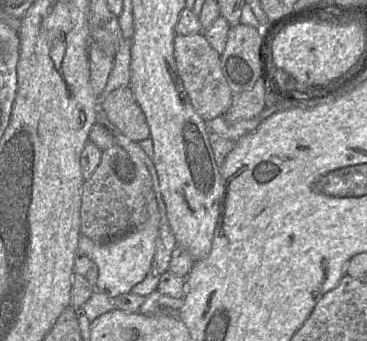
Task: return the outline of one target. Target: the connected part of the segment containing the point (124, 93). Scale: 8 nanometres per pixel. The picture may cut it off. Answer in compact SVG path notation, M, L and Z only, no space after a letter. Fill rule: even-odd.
M130 87L113 90L99 102L110 124L124 137L141 142L150 136L145 115Z

